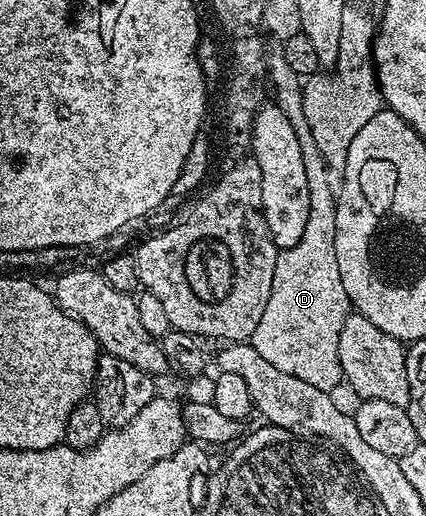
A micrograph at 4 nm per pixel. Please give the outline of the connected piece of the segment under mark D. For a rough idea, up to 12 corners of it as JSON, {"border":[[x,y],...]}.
{"border":[[284,42],[263,47],[299,141],[308,224],[279,250],[248,342],[334,392],[352,307],[336,261],[338,200]]}

